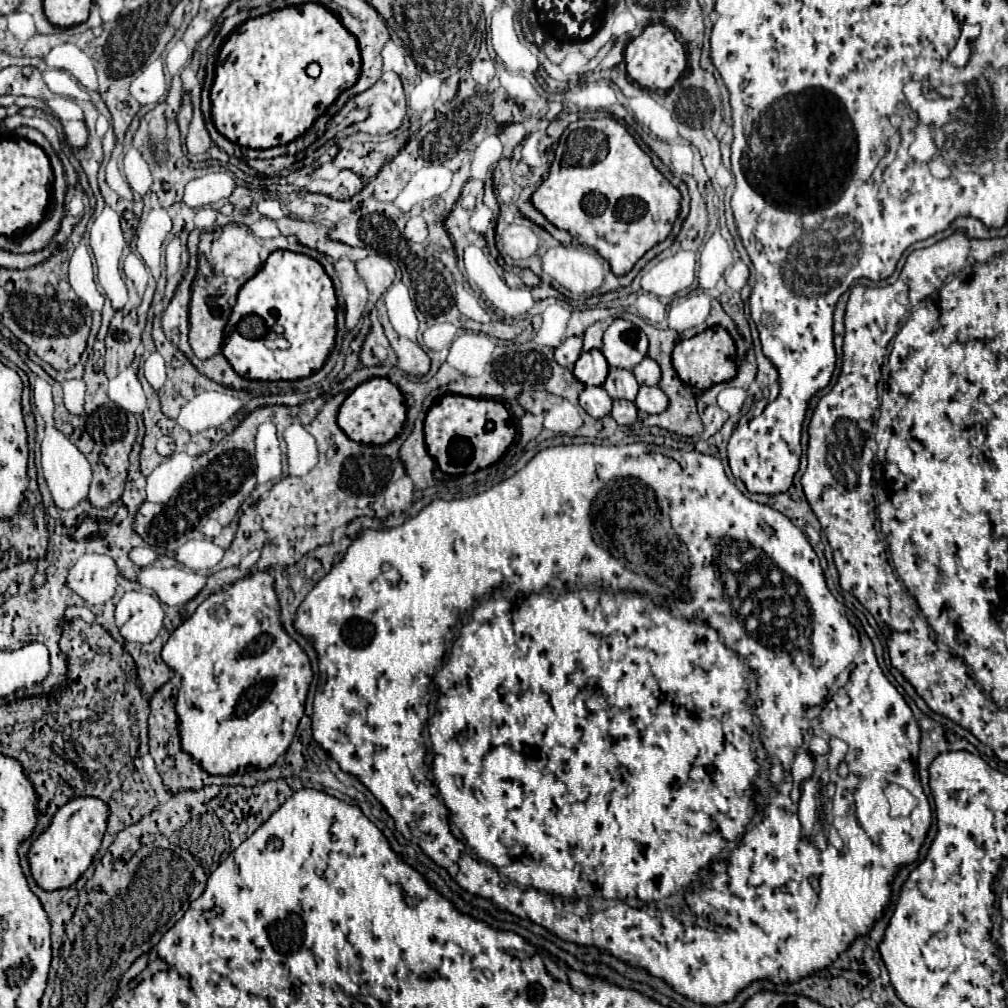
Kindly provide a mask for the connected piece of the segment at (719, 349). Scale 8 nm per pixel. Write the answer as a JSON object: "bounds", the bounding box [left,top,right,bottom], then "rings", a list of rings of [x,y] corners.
{"bounds":[673,326,737,390],"rings":[[[711,326],[705,332],[689,338],[689,340],[681,340],[673,350],[673,368],[677,370],[679,378],[685,384],[689,384],[697,390],[707,390],[713,384],[729,382],[737,374],[733,338],[729,336],[729,332],[725,328]]]}

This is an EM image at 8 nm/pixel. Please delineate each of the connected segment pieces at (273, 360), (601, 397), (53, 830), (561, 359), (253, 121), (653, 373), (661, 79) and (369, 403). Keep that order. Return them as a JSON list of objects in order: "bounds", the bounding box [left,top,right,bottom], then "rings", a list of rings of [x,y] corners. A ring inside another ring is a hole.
[{"bounds":[223,250,337,380],"rings":[[[275,250],[261,270],[245,282],[239,292],[237,304],[231,314],[231,322],[247,314],[261,314],[265,322],[281,324],[289,348],[287,350],[269,350],[265,346],[229,346],[223,350],[225,358],[231,362],[233,370],[249,380],[297,380],[307,378],[321,370],[329,352],[335,346],[335,312],[337,298],[335,288],[323,266],[305,256],[289,250]]]},{"bounds":[579,386,613,418],"rings":[[[587,386],[581,392],[581,396],[579,396],[579,404],[587,410],[589,416],[603,418],[603,416],[607,416],[611,412],[613,400],[605,392],[605,388],[601,388],[601,386]]]},{"bounds":[29,796,111,890],"rings":[[[89,796],[73,798],[63,808],[59,808],[59,812],[51,820],[49,830],[45,830],[29,850],[31,874],[43,890],[69,888],[91,866],[93,856],[97,854],[107,830],[109,814],[111,810],[107,802]]]},{"bounds":[555,336,583,368],"rings":[[[571,336],[559,348],[555,348],[555,360],[565,368],[573,368],[573,364],[581,356],[581,350],[583,350],[583,338]]]},{"bounds":[211,4,361,148],"rings":[[[301,4],[273,10],[265,16],[249,18],[241,24],[221,48],[217,58],[215,82],[211,86],[213,122],[217,130],[237,146],[273,148],[293,142],[337,100],[337,96],[359,80],[361,54],[357,38],[341,24],[341,20],[321,4]],[[319,62],[319,78],[307,76],[307,66]]]},{"bounds":[633,356,661,386],"rings":[[[645,356],[635,366],[633,374],[635,374],[635,378],[637,378],[639,384],[647,384],[647,386],[657,386],[659,380],[661,380],[661,368],[659,368],[659,364],[653,358],[649,358],[649,356]]]},{"bounds":[625,24,687,90],"rings":[[[649,24],[641,36],[629,42],[625,50],[625,64],[627,64],[627,74],[643,88],[669,90],[679,82],[679,78],[687,68],[687,52],[671,28],[667,28],[665,24],[653,24],[653,26]]]},{"bounds":[339,378,407,444],"rings":[[[371,378],[357,386],[339,410],[339,426],[341,430],[355,442],[361,444],[387,444],[397,436],[407,418],[405,396],[401,390],[387,378]]]}]

